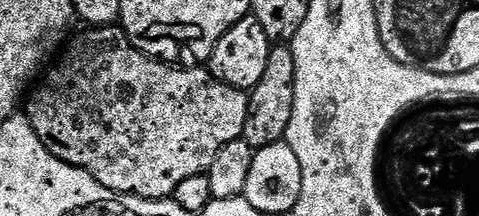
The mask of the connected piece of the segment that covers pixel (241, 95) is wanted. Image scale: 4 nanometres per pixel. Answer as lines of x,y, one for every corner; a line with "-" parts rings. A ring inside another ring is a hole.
91,26
83,31
87,32
81,33
71,45
68,43
62,49
58,59
46,69
46,71
48,70
47,77
39,85
37,85
38,83
34,85
34,88
36,87
35,93
32,96
30,93
25,100
25,108
27,104
27,109
25,109
27,121
33,126
37,138
41,138
43,145
54,156
61,158
67,164
85,170
94,180
101,182
101,186
105,186
114,192
122,192
124,196
140,196
146,200
165,200
174,197
177,186
181,186
181,182
185,182
185,178
204,175
207,169
210,168
213,158
217,158
217,150
221,150
221,146
242,137
249,99
248,93
244,89
234,88
225,82
216,80
210,71
203,66
182,68
172,66
161,60
152,60
150,56
137,51
128,42
127,37
123,35
122,27

